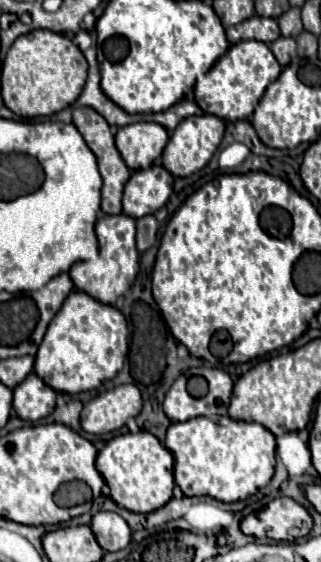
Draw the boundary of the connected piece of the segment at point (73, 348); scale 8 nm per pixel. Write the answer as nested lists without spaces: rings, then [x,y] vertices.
[[[72,290],[70,296],[64,300],[62,308],[58,310],[58,316],[54,316],[54,320],[50,322],[50,328],[46,330],[46,336],[36,354],[34,372],[56,392],[78,394],[78,392],[94,390],[102,382],[114,378],[122,370],[126,354],[128,354],[128,326],[124,316],[114,306],[102,304],[84,292]]]

